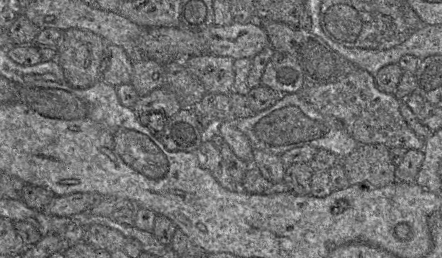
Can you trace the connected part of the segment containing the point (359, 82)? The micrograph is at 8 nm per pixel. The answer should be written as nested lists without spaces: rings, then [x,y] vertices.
[[[356,69],[332,83],[305,84],[299,95],[317,110],[340,120],[347,132],[359,144],[383,144],[388,148],[424,149],[425,139],[419,137],[402,117],[399,107],[401,100],[394,94],[381,91],[372,74]]]

